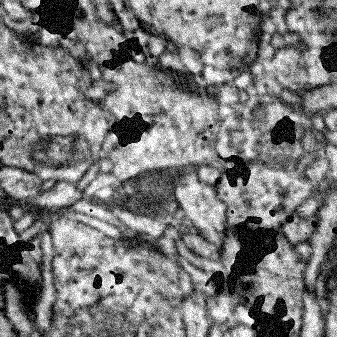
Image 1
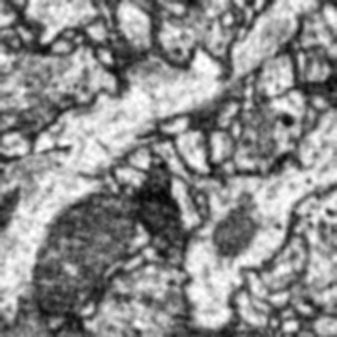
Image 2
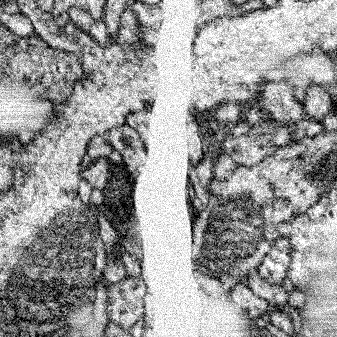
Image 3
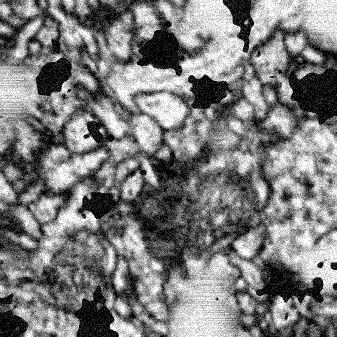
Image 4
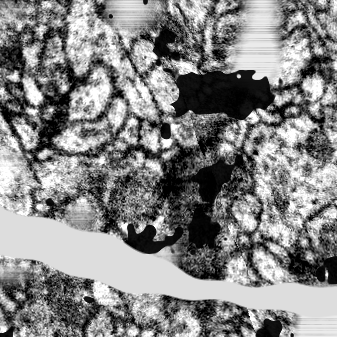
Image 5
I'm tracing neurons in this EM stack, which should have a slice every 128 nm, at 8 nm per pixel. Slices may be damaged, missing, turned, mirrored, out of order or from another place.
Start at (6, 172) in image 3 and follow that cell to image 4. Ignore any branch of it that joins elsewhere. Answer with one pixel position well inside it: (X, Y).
(58, 169)

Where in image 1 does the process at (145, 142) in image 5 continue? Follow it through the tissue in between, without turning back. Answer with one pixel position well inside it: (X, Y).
(61, 196)

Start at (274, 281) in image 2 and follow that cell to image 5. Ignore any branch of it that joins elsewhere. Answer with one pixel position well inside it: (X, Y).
(246, 213)

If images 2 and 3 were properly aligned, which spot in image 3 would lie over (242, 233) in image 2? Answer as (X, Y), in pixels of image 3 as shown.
(239, 238)

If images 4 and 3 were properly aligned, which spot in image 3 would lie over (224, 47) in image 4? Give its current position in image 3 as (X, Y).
(231, 57)

